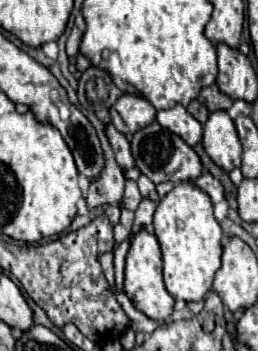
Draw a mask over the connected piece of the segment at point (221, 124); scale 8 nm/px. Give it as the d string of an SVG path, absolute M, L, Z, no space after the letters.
M215 111L209 115L203 127L203 145L207 155L227 173L241 167L241 143L235 131L233 119L227 111Z

